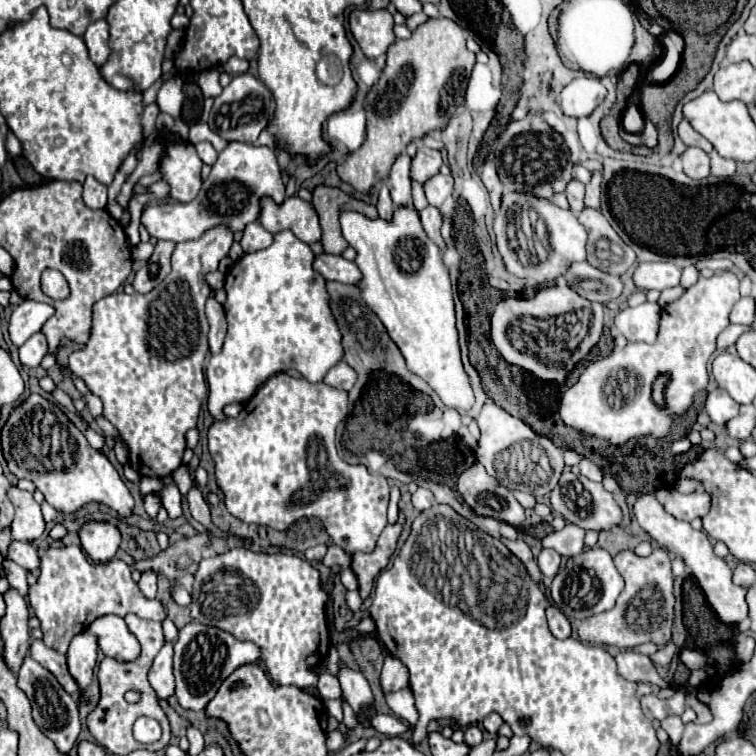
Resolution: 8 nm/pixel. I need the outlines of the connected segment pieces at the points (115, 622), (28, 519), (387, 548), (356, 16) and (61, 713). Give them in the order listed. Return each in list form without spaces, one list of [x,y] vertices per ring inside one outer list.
[[[105,615],[89,625],[99,637],[99,649],[117,661],[135,661],[139,657],[139,641],[131,635],[127,623],[117,615]]]
[[[19,487],[9,489],[9,499],[15,507],[15,519],[11,525],[11,533],[15,541],[35,541],[45,531],[45,521],[41,515],[39,503],[33,499],[29,491],[21,491]]]
[[[401,515],[397,525],[387,525],[383,529],[373,553],[355,553],[353,555],[351,569],[355,571],[355,575],[359,579],[361,599],[369,597],[377,575],[387,567],[387,563],[389,563],[389,559],[397,547],[397,539],[401,535],[401,523],[403,523],[403,515]]]
[[[355,9],[351,11],[349,25],[355,41],[361,45],[367,59],[377,59],[379,55],[385,55],[389,45],[395,41],[395,21],[393,15],[385,9]]]
[[[31,657],[25,659],[17,681],[19,681],[19,687],[25,691],[25,695],[29,697],[29,701],[33,705],[33,719],[35,719],[37,727],[43,731],[45,737],[49,737],[55,743],[59,753],[69,753],[73,749],[73,745],[77,743],[77,737],[79,737],[79,731],[81,731],[77,701],[57,683],[57,679],[51,675],[51,671],[41,667]]]

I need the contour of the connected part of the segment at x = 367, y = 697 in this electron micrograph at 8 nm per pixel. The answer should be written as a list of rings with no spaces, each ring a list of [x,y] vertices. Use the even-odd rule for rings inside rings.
[[[343,661],[339,663],[337,679],[339,679],[341,689],[343,689],[349,705],[353,707],[353,711],[355,711],[357,715],[361,715],[361,713],[371,705],[371,701],[373,701],[371,687],[369,687],[367,679],[361,675],[361,671],[349,669]]]

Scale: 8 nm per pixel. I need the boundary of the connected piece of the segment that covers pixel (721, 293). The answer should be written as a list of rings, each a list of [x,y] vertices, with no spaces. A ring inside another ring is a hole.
[[[721,271],[709,279],[699,277],[681,299],[663,307],[657,343],[629,343],[625,349],[613,351],[585,367],[577,383],[563,393],[559,407],[563,423],[607,441],[611,447],[621,447],[633,437],[667,437],[675,425],[675,417],[683,417],[693,405],[695,393],[707,387],[707,361],[715,353],[717,335],[729,325],[731,307],[739,297],[735,273]],[[661,373],[669,375],[663,407],[651,399],[651,385]]]

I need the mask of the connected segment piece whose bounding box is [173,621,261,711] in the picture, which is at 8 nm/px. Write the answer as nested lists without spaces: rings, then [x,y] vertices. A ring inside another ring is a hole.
[[[191,621],[179,629],[173,653],[173,673],[175,673],[175,695],[185,709],[201,711],[215,697],[221,683],[241,665],[253,663],[261,657],[259,649],[249,641],[239,641],[231,633],[217,627],[207,627],[203,623]]]

